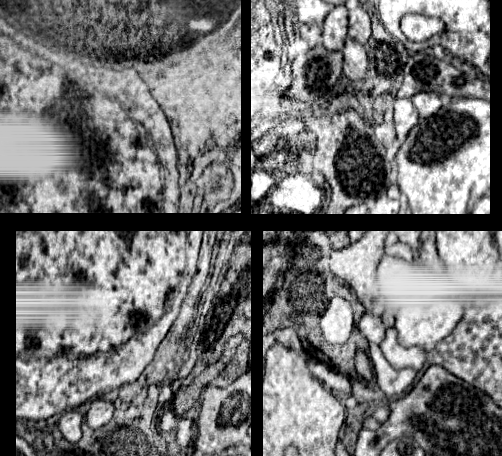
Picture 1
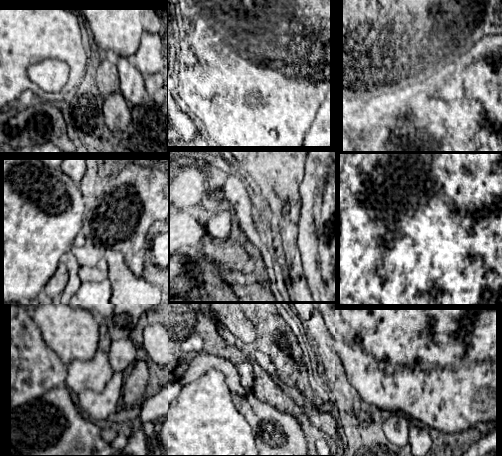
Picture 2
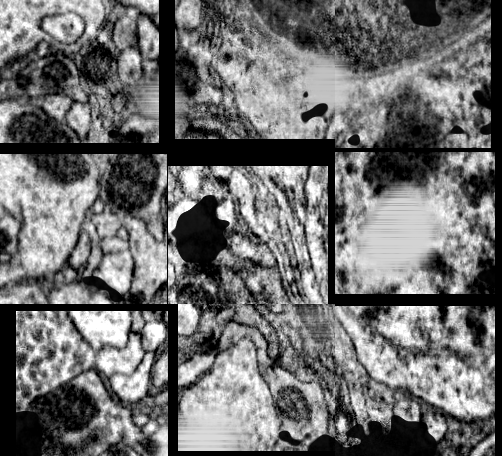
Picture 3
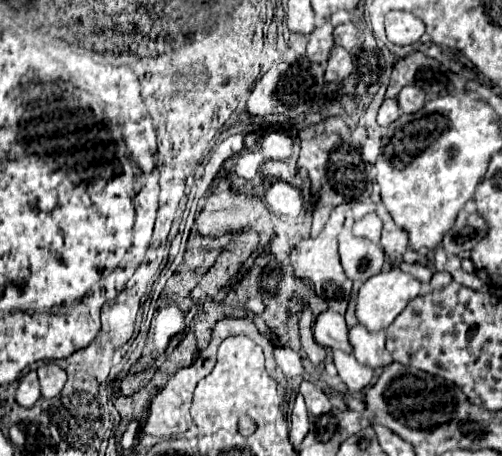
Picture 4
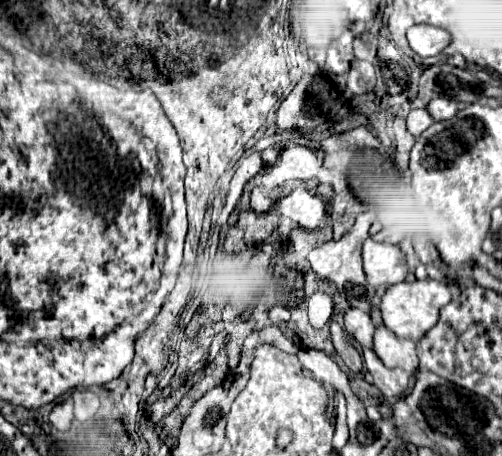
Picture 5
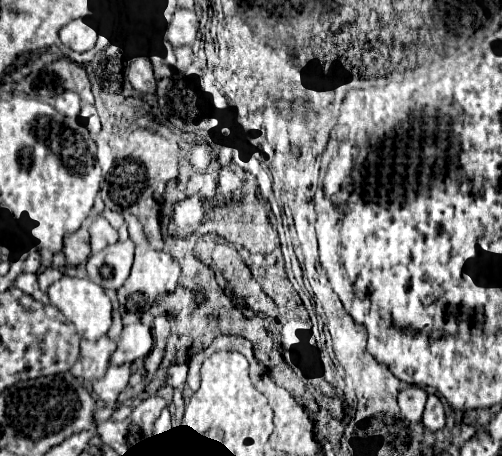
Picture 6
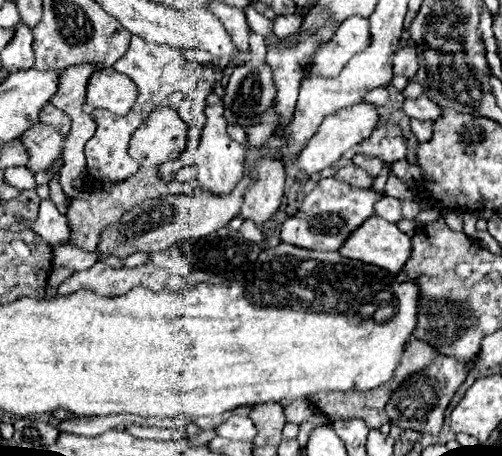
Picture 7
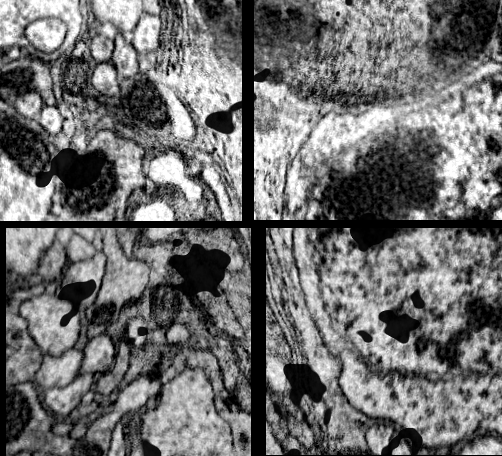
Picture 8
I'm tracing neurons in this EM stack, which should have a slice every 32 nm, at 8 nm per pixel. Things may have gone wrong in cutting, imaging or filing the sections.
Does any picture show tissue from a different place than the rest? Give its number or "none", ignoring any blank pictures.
7

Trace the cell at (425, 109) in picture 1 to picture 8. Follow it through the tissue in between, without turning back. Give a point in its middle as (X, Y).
(30, 104)

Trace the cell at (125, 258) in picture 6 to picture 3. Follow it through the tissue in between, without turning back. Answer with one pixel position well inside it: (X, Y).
(115, 273)

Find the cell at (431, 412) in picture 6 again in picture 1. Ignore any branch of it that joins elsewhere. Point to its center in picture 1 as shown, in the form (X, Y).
(69, 425)

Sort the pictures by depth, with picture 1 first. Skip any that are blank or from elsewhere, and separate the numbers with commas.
1, 3, 2, 5, 8, 4, 6

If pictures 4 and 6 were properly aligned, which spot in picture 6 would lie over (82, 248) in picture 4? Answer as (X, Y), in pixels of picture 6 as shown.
(388, 271)

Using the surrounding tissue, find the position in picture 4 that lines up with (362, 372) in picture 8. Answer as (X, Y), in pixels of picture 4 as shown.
(79, 316)

